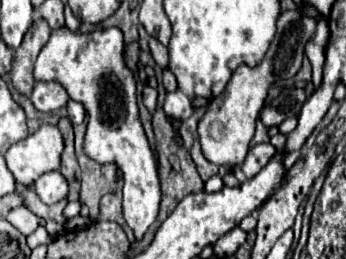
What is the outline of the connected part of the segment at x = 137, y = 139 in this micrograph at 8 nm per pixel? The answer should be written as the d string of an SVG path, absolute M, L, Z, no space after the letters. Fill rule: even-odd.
M68 28L54 30L34 64L34 78L62 84L68 96L88 110L90 122L84 152L96 162L114 162L124 172L124 218L134 230L136 240L142 240L158 216L160 184L154 154L138 120L136 82L124 64L122 32L118 28L96 30L92 34L74 34ZM106 90L108 102L104 104Z

